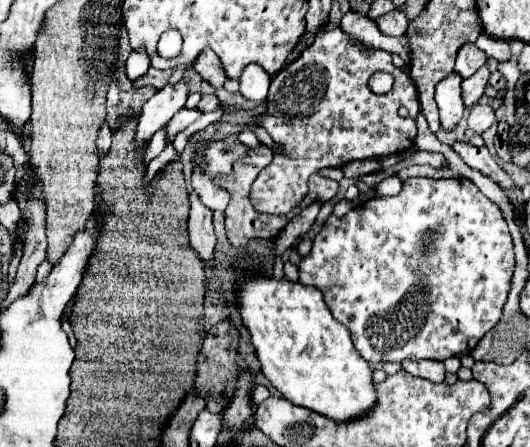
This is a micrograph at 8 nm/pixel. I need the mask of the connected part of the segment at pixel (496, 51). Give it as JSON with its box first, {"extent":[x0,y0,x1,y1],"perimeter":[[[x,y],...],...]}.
{"extent":[476,34,512,62],"perimeter":[[[482,34],[478,40],[476,40],[476,46],[490,58],[496,58],[498,62],[506,62],[512,58],[512,52],[510,52],[510,46],[508,42],[498,42],[496,38],[486,38],[486,34]]]}

